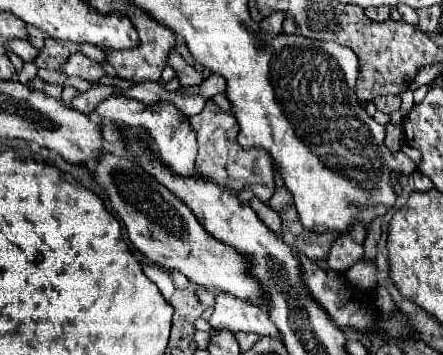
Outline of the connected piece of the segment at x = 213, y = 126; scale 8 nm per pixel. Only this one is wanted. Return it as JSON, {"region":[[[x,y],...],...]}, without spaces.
{"region":[[[212,100],[206,102],[204,110],[196,116],[188,116],[188,122],[198,138],[198,156],[196,156],[196,172],[200,172],[202,178],[212,178],[218,186],[224,186],[224,190],[240,192],[240,190],[252,190],[256,198],[262,202],[268,202],[274,194],[274,166],[270,154],[264,150],[244,150],[236,142],[238,134],[238,122],[234,114],[220,110]]]}

